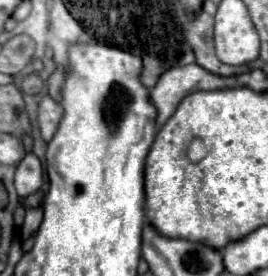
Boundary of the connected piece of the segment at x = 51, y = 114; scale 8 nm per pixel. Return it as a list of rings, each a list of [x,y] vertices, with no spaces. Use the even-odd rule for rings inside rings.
[[[46,96],[42,102],[40,102],[40,108],[38,108],[38,122],[40,122],[40,132],[42,132],[42,138],[46,142],[52,140],[52,136],[56,134],[58,130],[58,124],[62,120],[62,106],[58,102],[54,102],[50,96]]]

